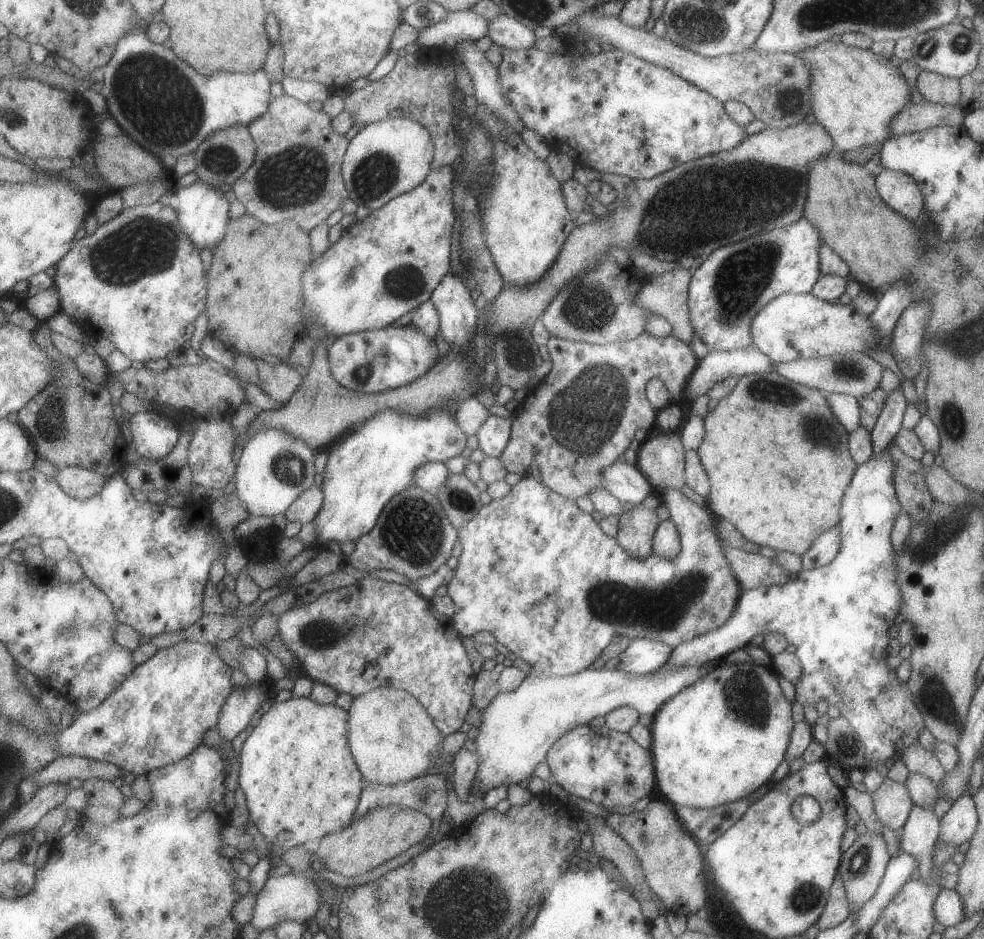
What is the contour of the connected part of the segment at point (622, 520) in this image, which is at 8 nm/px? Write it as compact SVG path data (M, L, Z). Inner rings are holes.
M635 504L618 517L616 543L632 558L647 558L652 555L652 537L659 522L654 510Z

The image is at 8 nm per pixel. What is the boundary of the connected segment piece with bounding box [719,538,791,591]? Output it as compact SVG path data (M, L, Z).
M719 538L719 546L721 546L721 554L727 560L729 570L742 591L785 584L791 578L783 568L779 568L773 562L773 559L765 558L758 553L747 553L731 548L721 538Z

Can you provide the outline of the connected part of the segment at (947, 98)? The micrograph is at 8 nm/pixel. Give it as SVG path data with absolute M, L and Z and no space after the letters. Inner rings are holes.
M921 70L915 86L923 99L931 103L954 106L961 101L962 94L957 79Z

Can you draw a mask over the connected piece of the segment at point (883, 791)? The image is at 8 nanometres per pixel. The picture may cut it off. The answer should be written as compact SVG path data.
M885 778L871 793L873 809L881 825L898 832L908 818L913 804L906 786Z

